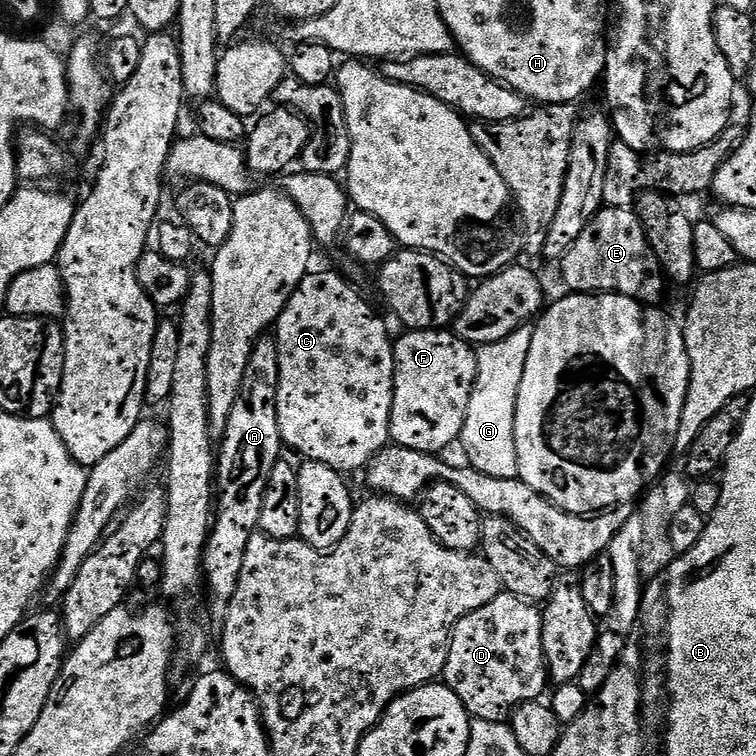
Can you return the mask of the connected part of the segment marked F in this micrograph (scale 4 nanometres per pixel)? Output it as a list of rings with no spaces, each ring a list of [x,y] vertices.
[[[427,328],[421,332],[408,330],[403,333],[401,340],[397,339],[394,344],[394,402],[392,403],[392,417],[390,418],[390,440],[393,445],[419,452],[443,453],[443,448],[448,448],[452,443],[460,440],[460,435],[466,422],[466,410],[470,410],[470,394],[474,390],[476,381],[476,348],[460,340],[452,330],[439,328]]]

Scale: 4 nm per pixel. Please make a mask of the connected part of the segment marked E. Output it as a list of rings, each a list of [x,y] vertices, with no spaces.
[[[601,208],[600,212],[582,230],[578,242],[570,246],[562,261],[564,267],[564,284],[572,294],[615,294],[629,296],[631,300],[639,300],[645,306],[659,305],[664,296],[666,277],[660,270],[660,263],[648,244],[648,236],[644,232],[642,222],[632,208]]]

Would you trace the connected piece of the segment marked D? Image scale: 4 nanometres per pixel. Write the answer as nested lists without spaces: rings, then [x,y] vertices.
[[[501,591],[494,602],[486,602],[482,610],[466,614],[452,631],[450,650],[444,667],[443,683],[462,702],[469,717],[486,722],[505,723],[522,704],[539,701],[544,687],[549,687],[548,663],[542,646],[542,612],[535,603]]]

